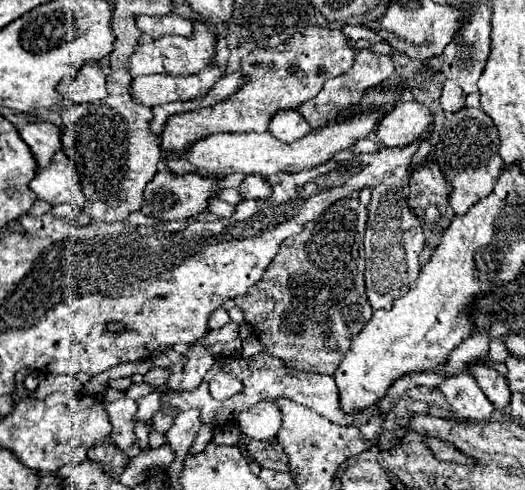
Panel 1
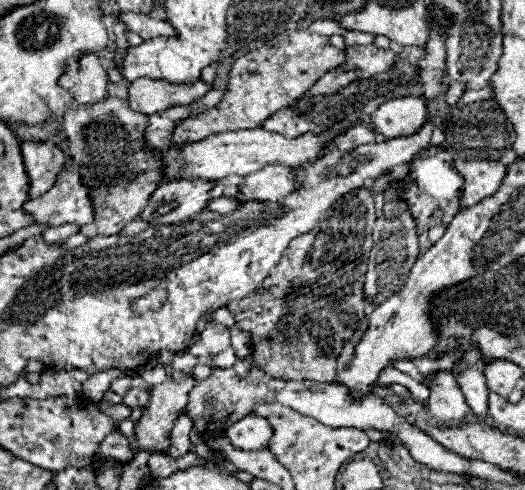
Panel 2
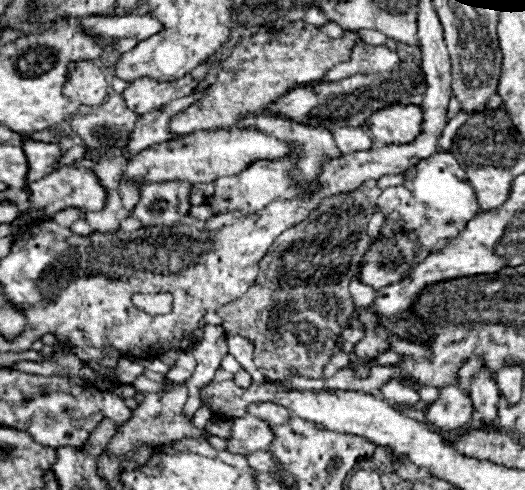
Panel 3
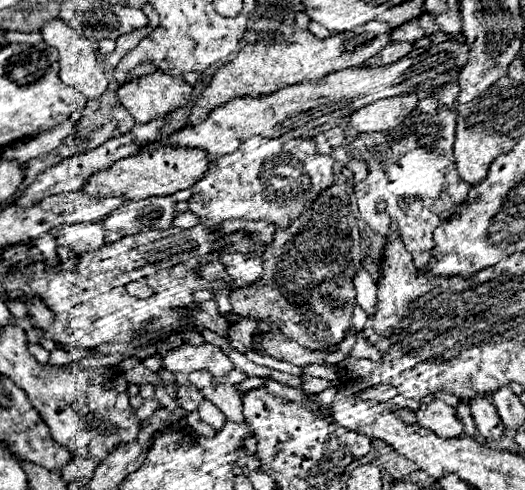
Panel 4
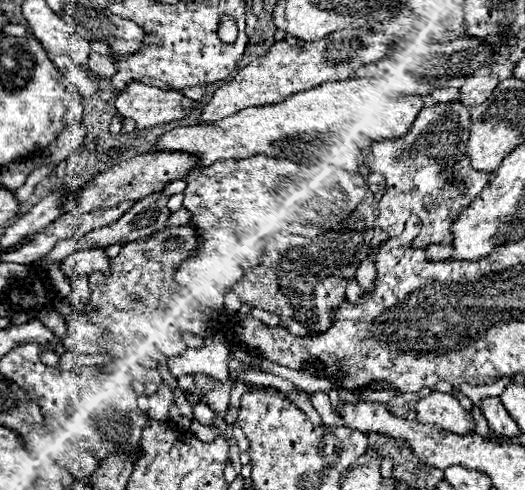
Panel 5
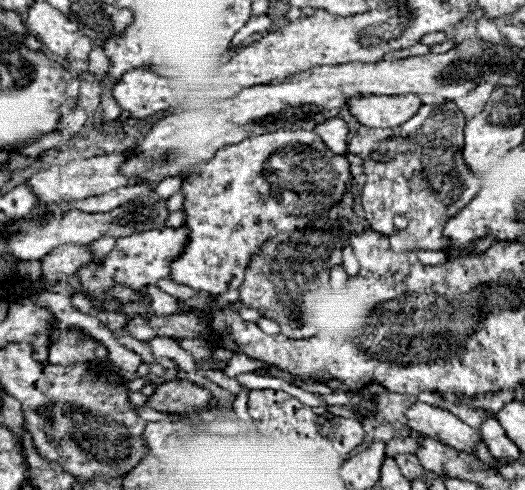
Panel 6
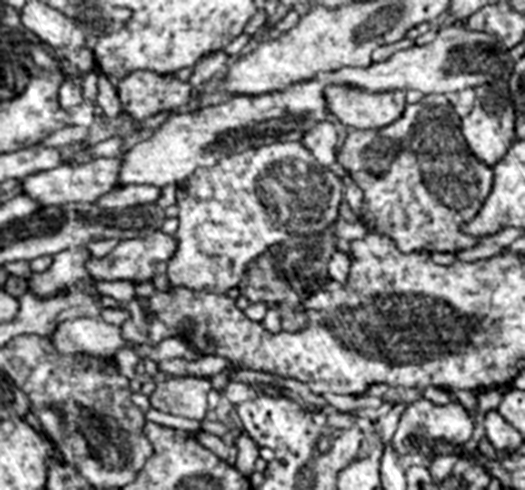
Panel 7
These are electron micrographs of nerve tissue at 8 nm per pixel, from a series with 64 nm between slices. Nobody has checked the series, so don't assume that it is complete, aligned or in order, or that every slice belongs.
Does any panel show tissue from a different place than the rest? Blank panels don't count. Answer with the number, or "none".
none

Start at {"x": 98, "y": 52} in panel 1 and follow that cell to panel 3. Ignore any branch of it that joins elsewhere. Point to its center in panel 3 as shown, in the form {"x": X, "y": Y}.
{"x": 17, "y": 88}

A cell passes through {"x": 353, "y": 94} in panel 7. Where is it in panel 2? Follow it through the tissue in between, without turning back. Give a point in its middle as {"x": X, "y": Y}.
{"x": 400, "y": 118}

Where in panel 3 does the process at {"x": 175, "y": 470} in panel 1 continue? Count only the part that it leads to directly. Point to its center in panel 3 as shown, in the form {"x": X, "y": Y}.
{"x": 208, "y": 353}

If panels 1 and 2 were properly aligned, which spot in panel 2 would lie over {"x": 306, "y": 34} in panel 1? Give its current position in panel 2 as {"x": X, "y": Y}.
{"x": 287, "y": 38}

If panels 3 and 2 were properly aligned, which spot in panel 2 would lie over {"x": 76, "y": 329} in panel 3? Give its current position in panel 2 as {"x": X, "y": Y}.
{"x": 63, "y": 347}

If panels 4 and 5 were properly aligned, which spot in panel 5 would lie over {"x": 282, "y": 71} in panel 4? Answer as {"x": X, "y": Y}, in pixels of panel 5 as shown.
{"x": 276, "y": 88}

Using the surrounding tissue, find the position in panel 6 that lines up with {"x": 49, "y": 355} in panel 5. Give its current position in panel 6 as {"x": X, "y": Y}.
{"x": 34, "y": 355}

